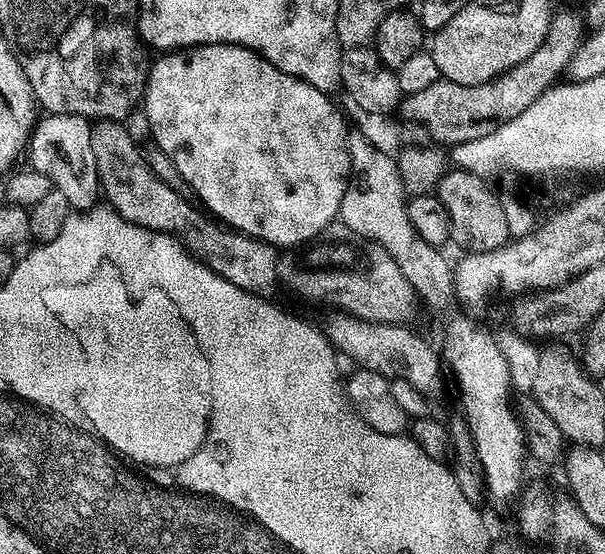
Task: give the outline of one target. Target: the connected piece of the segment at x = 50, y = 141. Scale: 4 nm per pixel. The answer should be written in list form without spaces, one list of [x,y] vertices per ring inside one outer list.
[[[48,114],[35,123],[26,150],[26,158],[32,161],[31,169],[50,179],[55,190],[66,196],[69,207],[76,212],[93,209],[102,198],[94,148],[90,148],[92,128],[93,123],[80,114]]]

